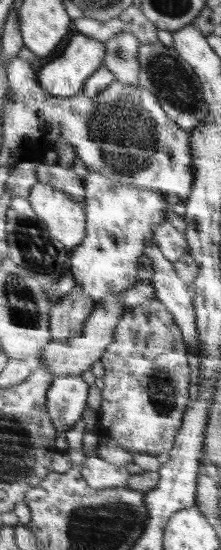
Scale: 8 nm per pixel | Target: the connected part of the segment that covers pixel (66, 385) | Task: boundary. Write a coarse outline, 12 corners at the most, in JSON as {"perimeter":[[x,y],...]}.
{"perimeter":[[81,376],[53,379],[48,413],[57,432],[81,419],[89,385]]}

